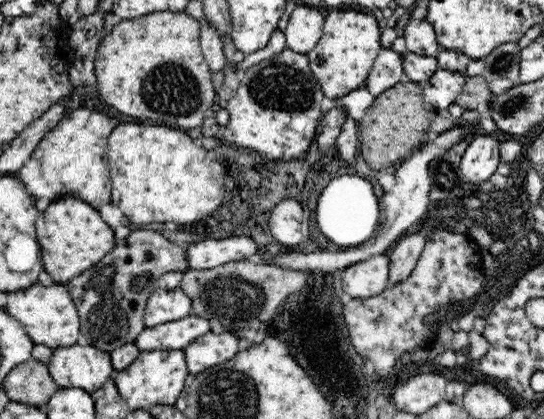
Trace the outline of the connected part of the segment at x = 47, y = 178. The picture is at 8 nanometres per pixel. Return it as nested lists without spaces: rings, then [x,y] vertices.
[[[77,108],[69,110],[68,115],[40,141],[32,159],[17,172],[17,176],[34,197],[44,197],[56,201],[66,189],[82,191],[82,201],[94,205],[94,209],[110,203],[110,167],[106,157],[106,143],[114,129],[110,119],[98,111]]]

